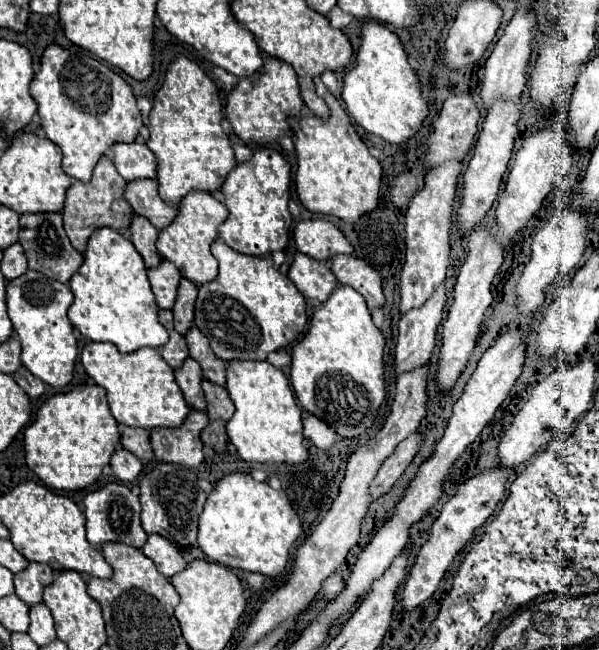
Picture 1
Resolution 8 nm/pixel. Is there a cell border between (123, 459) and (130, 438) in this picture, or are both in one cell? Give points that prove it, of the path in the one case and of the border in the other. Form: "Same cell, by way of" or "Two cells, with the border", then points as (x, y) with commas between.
Two cells, with the border (120, 445), (124, 449), (130, 450), (133, 454), (135, 454), (136, 457), (140, 458), (140, 461), (142, 461), (142, 463), (146, 465)

